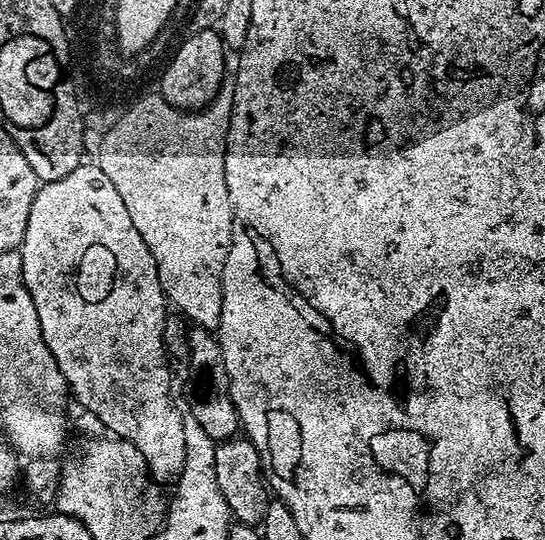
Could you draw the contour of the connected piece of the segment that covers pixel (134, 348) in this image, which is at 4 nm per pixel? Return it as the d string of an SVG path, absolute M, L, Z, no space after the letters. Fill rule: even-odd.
M84 161L78 169L74 169L74 173L53 183L37 186L34 205L30 205L30 221L26 221L26 233L18 250L22 261L20 272L26 289L34 301L34 309L38 309L38 325L42 325L42 337L54 361L58 361L58 369L62 377L68 382L71 398L76 398L108 430L105 432L111 433L117 439L130 441L130 445L137 447L142 453L149 476L157 484L175 484L185 464L185 430L181 404L176 404L176 399L172 396L172 371L168 368L170 359L164 349L166 318L164 290L158 281L154 257L150 257L150 249L146 249L146 241L142 241L142 233L134 229L134 221L130 221L130 212L126 209L122 196L118 194L118 189L114 189L110 177L106 177L106 173L102 173L102 169L95 162Z

